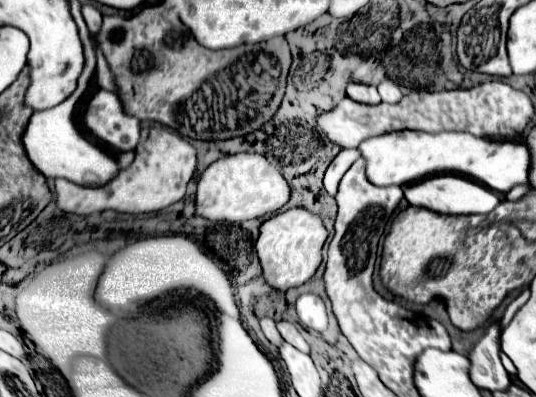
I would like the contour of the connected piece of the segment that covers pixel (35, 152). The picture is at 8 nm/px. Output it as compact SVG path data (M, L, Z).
M83 45L83 51L85 51L85 67L83 67L81 77L77 81L77 89L65 101L61 101L61 105L55 105L53 109L43 109L43 111L33 113L21 141L23 141L23 147L27 151L29 161L45 177L51 177L51 179L63 177L63 179L69 179L69 181L77 179L75 181L77 185L99 187L99 185L105 185L107 181L111 181L117 175L119 165L117 165L115 157L109 157L103 149L97 147L95 141L87 139L87 135L83 135L83 131L73 121L75 105L83 97L83 93L87 91L87 85L91 81L93 71L95 71L95 47Z

